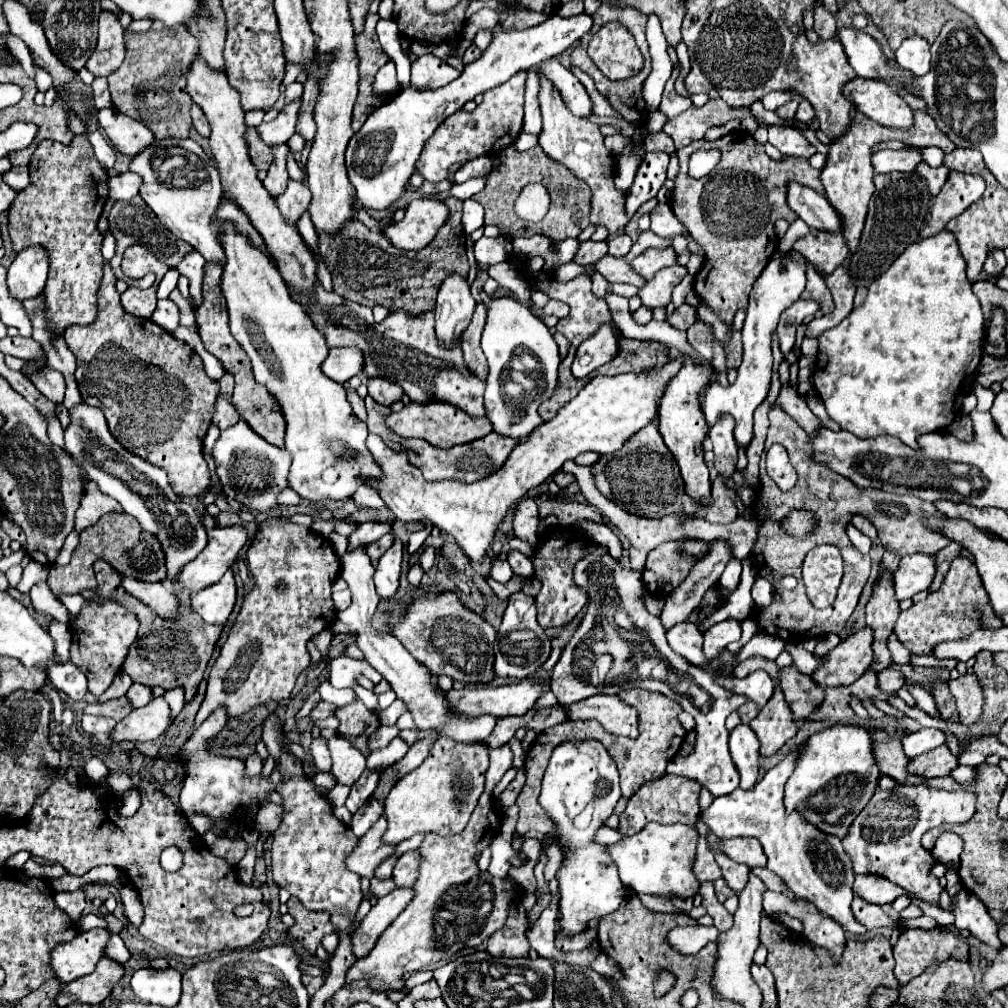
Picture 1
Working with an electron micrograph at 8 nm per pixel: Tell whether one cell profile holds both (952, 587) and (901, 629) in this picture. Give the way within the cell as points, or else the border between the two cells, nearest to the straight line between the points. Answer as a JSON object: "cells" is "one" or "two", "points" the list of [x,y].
{"cells":"one","points":[[931,612]]}

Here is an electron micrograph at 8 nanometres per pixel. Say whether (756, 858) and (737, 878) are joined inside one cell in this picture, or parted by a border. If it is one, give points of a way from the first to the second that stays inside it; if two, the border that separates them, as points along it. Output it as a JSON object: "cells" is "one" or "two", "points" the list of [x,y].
{"cells":"two","points":[[715,853],[717,850],[720,850],[736,861],[736,863],[748,865],[751,869]]}

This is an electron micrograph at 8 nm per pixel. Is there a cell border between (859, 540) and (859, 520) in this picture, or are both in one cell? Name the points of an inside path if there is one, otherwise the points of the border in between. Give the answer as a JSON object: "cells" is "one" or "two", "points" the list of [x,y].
{"cells":"two","points":[[851,524],[854,527],[856,527],[856,529],[859,529],[862,533],[864,533],[864,535],[867,535],[871,540],[873,540]]}

